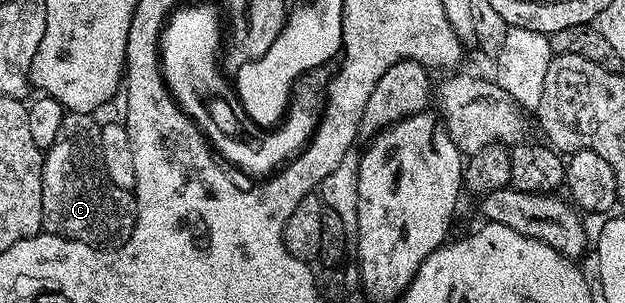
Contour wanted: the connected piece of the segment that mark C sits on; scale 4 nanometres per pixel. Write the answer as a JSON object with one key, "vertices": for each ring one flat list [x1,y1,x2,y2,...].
{"vertices":[[68,111,43,157,43,231,100,249,122,245,133,233,135,196,109,181,101,161,101,127,92,114]]}

